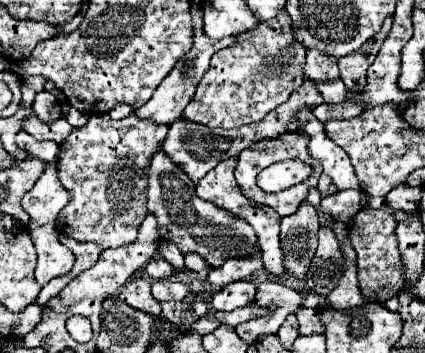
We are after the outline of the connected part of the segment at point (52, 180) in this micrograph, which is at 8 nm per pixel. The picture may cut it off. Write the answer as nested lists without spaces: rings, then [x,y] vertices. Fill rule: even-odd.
[[[46,164],[44,166],[44,172],[40,174],[40,178],[36,180],[34,188],[30,192],[24,194],[22,198],[22,208],[28,212],[30,216],[30,224],[28,224],[28,230],[30,230],[30,236],[32,236],[32,242],[36,246],[36,254],[38,254],[38,264],[36,264],[36,282],[40,286],[48,284],[52,278],[58,278],[58,276],[64,276],[66,272],[72,270],[74,266],[74,254],[70,248],[66,248],[64,244],[58,242],[58,232],[56,232],[56,216],[58,212],[70,202],[72,194],[70,190],[66,190],[62,186],[62,182],[58,180],[58,174],[56,174],[56,166],[54,164]]]

